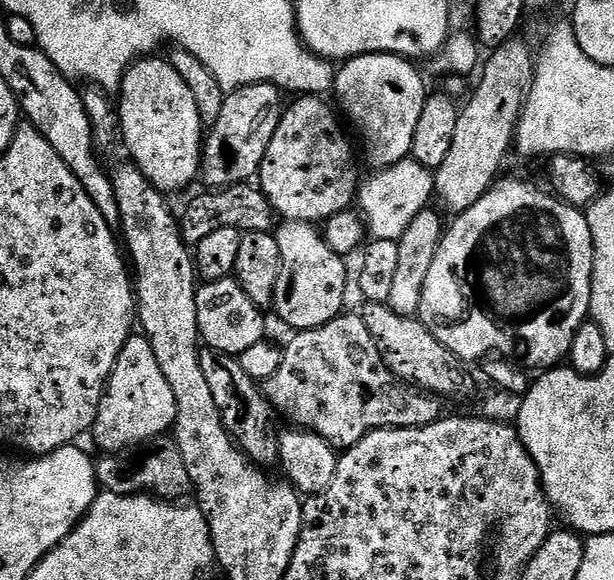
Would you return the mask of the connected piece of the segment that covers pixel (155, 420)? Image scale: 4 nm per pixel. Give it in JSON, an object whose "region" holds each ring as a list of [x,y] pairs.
{"region":[[[143,334],[129,336],[122,346],[122,354],[118,354],[118,362],[100,400],[94,425],[97,446],[104,448],[100,450],[105,453],[132,450],[165,435],[175,422],[174,390],[170,390],[170,382],[166,382],[158,358],[154,358],[154,346],[150,346]]]}

